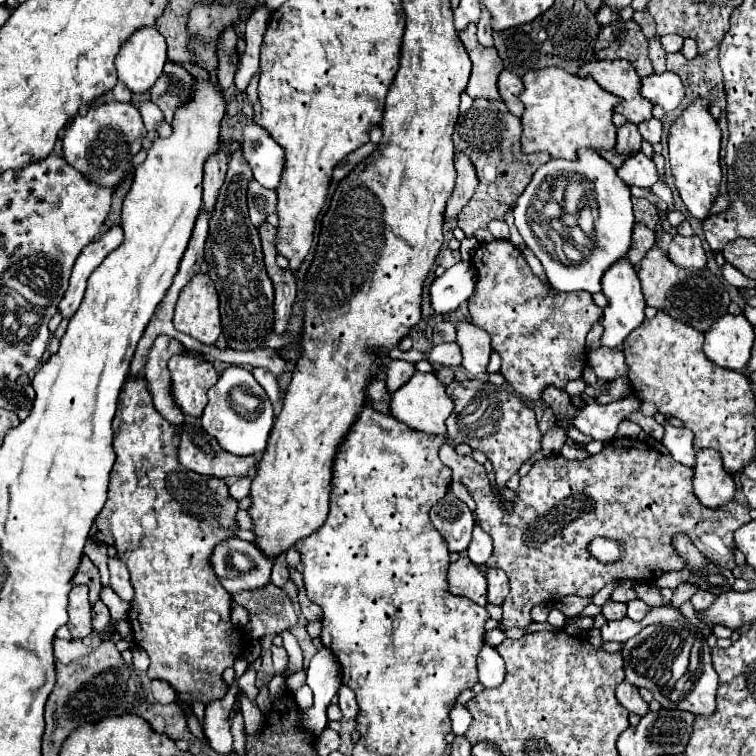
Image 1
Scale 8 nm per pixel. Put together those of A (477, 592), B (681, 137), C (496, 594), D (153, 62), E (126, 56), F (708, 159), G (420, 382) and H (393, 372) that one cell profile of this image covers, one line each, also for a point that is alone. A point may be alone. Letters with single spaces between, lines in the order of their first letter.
A
B F
C
D E
G
H

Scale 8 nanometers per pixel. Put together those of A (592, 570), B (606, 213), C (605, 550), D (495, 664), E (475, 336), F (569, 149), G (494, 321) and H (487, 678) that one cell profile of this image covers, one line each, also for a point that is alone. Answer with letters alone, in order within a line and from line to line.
A
B
C
D H
E
F
G

